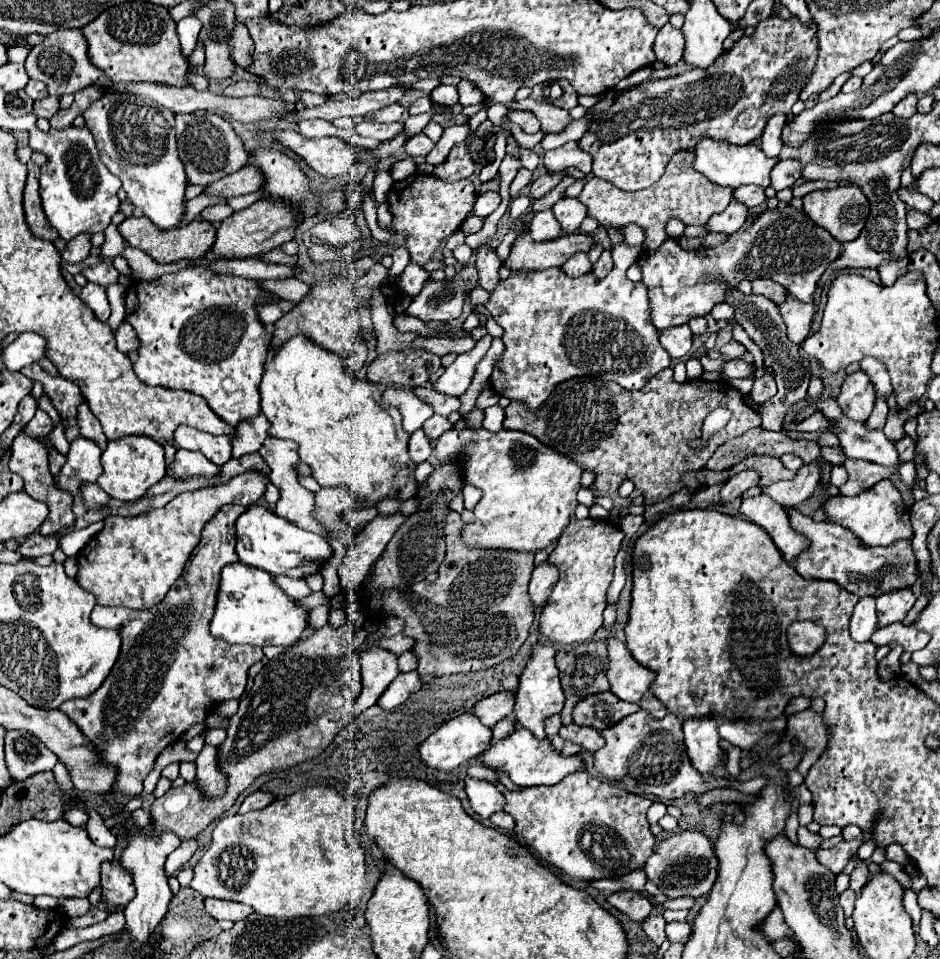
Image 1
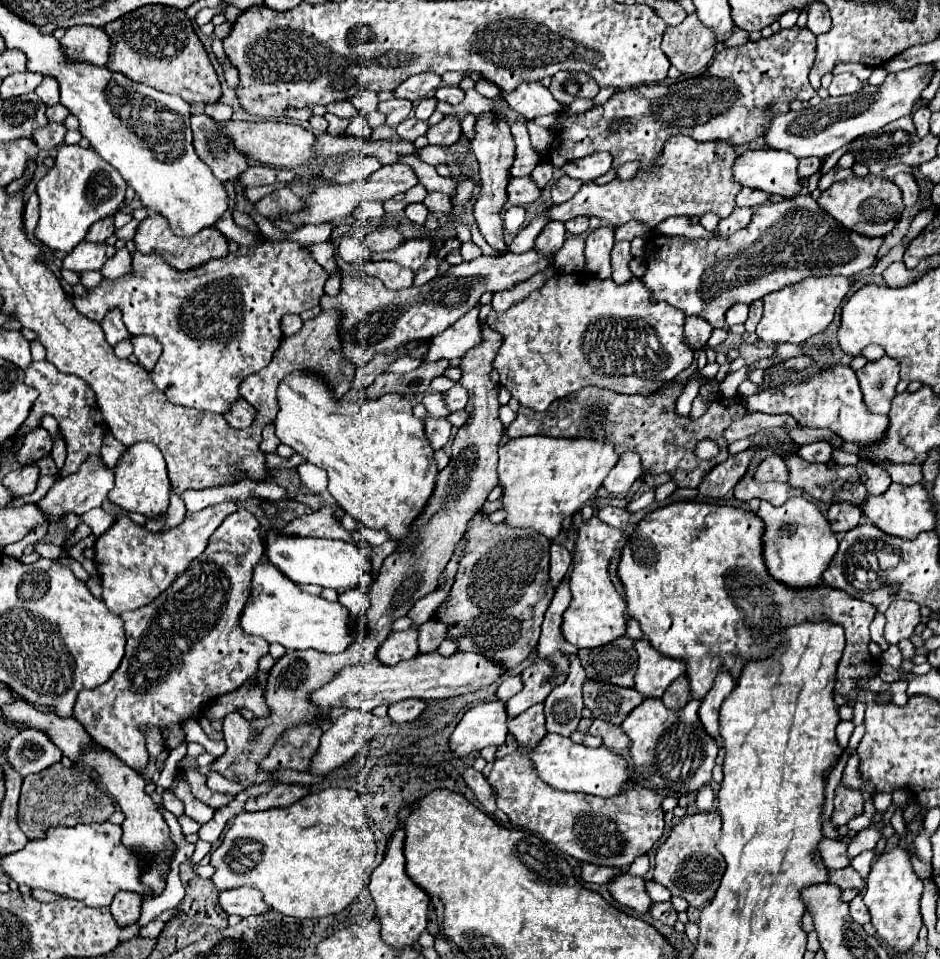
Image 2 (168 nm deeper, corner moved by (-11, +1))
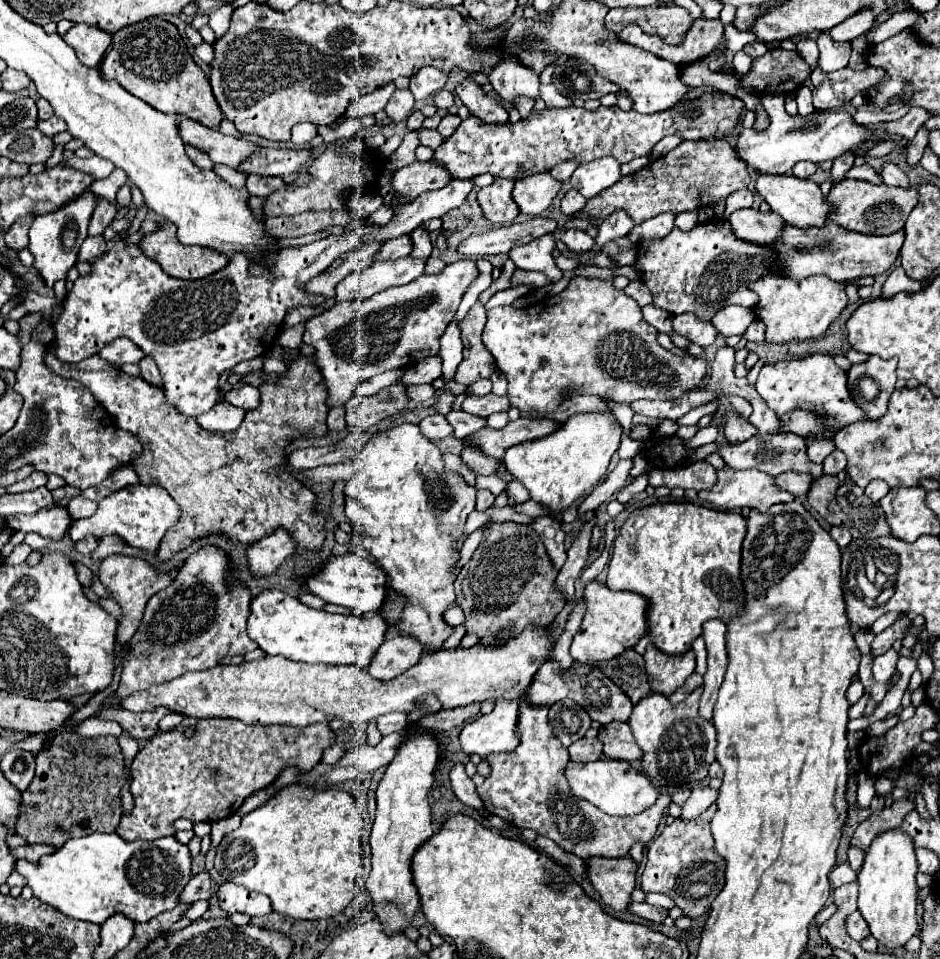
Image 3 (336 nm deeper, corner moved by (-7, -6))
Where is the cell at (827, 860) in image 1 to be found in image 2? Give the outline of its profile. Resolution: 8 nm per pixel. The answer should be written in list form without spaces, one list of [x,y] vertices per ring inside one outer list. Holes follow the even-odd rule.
[[[882,821],[876,825],[876,823],[872,823],[870,827],[866,827],[866,829],[862,829],[862,831],[858,831],[858,835],[850,841],[850,845],[848,845],[848,857],[850,859],[854,859],[856,855],[860,855],[862,851],[866,851],[866,849],[874,849],[876,847],[876,843],[880,841],[880,837],[882,837]]]

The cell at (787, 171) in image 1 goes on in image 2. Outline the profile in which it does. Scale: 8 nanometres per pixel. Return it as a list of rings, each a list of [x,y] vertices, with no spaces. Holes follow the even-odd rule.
[[[806,157],[806,159],[800,159],[800,163],[798,163],[798,171],[800,171],[802,179],[808,179],[818,169],[820,169],[820,159],[818,157]]]

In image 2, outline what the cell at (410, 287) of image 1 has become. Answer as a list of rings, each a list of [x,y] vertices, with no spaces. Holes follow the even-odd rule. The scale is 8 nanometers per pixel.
[[[414,237],[414,239],[408,239],[402,247],[394,249],[394,251],[372,255],[372,259],[396,261],[404,267],[410,267],[416,273],[426,263],[430,251],[432,251],[432,241],[428,237]]]

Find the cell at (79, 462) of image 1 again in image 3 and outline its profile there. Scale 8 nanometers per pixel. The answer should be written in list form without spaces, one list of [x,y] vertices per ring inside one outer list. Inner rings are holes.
[[[52,506],[52,510],[38,510],[36,514],[6,516],[6,524],[20,532],[38,532],[50,542],[60,542],[70,530],[72,516],[64,506]]]

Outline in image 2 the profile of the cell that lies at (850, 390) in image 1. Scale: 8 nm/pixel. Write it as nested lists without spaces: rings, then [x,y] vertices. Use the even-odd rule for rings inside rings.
[[[884,355],[878,361],[866,363],[862,369],[856,371],[860,389],[864,393],[864,403],[872,413],[888,415],[890,403],[896,395],[896,385],[900,381],[898,371],[900,371],[898,359],[892,359],[888,355]]]

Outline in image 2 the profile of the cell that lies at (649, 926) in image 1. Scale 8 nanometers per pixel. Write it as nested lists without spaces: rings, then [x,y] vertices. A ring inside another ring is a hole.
[[[666,901],[666,903],[652,903],[652,907],[650,907],[648,913],[654,919],[660,919],[662,923],[666,923],[670,927],[674,927],[674,923],[676,923],[676,909],[672,907],[670,901]]]

